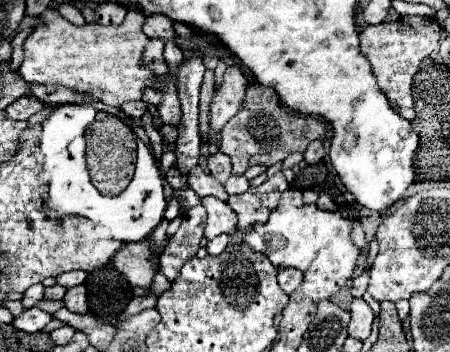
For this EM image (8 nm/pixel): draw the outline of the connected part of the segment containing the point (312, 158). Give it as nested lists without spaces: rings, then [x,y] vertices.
[[[314,140],[308,148],[306,148],[306,152],[304,152],[304,160],[308,162],[308,164],[318,164],[320,160],[324,158],[324,146],[322,140]]]

